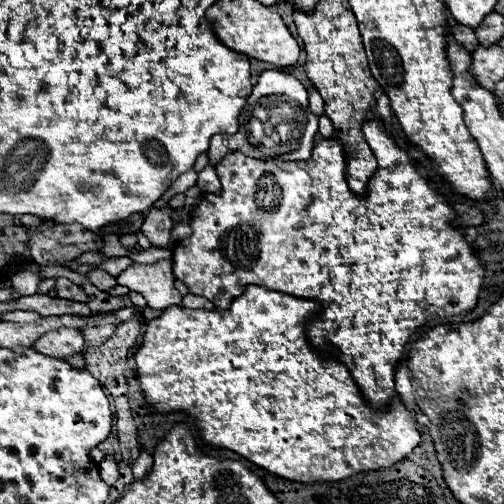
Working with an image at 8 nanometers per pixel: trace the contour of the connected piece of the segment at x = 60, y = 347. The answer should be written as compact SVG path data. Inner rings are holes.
M59 328L55 332L43 334L33 348L39 354L51 358L67 358L71 354L79 354L83 350L83 334L75 328Z

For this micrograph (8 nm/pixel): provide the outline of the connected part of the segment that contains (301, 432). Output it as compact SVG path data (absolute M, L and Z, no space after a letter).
M247 286L245 292L233 300L233 304L227 310L189 310L189 308L179 308L179 306L169 306L167 310L163 310L163 314L159 318L153 318L151 322L147 322L147 330L143 336L143 342L135 354L135 372L137 372L137 380L141 384L141 390L145 394L145 404L155 408L155 412L159 414L171 414L171 412L185 412L189 414L201 434L201 440L213 448L227 448L247 460L251 460L253 464L257 464L259 468L291 480L291 482L301 482L301 484L315 484L315 482L339 482L345 480L349 476L355 476L359 472L367 472L367 470L381 470L381 468L389 468L391 464L403 460L407 454L411 454L417 444L419 444L419 430L417 430L417 420L415 416L403 406L403 402L399 398L395 398L391 402L391 406L385 412L373 410L367 402L363 402L363 396L355 384L355 380L351 378L349 370L337 360L337 358L325 358L309 344L307 336L305 336L305 320L311 320L315 316L315 312L319 312L319 306L311 300L303 300L303 298L295 298L283 292L275 292L263 286Z

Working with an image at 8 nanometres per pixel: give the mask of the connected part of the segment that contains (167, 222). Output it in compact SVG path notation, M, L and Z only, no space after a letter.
M163 208L163 210L149 210L147 218L141 226L141 232L149 238L151 246L157 248L171 248L173 246L173 238L171 238L171 216L169 216L171 208Z

